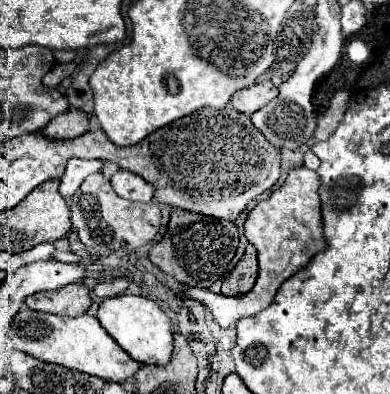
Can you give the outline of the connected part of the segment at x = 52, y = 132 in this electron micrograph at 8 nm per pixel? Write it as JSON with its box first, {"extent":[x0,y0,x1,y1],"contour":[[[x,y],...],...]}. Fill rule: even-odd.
{"extent":[43,110,89,140],"contour":[[[67,110],[67,114],[53,118],[45,128],[43,136],[47,140],[71,140],[79,138],[79,134],[85,134],[89,130],[89,118],[83,110]]]}

